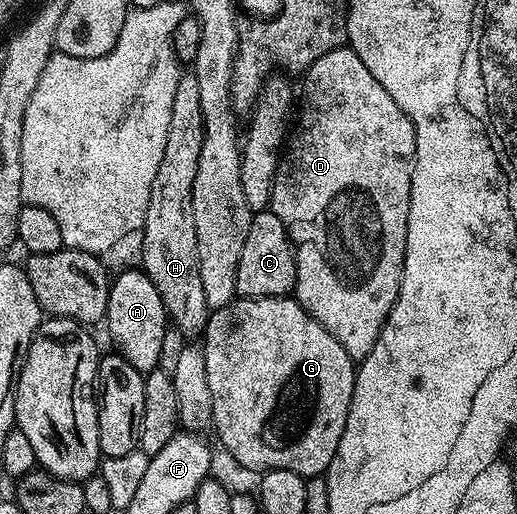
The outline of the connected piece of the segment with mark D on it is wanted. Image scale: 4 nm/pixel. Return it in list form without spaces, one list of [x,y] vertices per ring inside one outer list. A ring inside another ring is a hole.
[[[350,46],[330,50],[330,54],[322,54],[314,63],[309,64],[303,73],[304,93],[299,93],[298,100],[304,105],[300,108],[300,125],[296,128],[296,137],[291,137],[282,159],[276,166],[276,177],[272,180],[272,199],[270,211],[278,218],[282,218],[282,226],[286,226],[288,237],[292,239],[296,247],[296,286],[294,298],[307,310],[310,318],[314,318],[350,354],[353,362],[359,362],[367,358],[370,350],[374,350],[374,342],[380,337],[380,327],[386,322],[386,318],[392,313],[394,302],[400,296],[400,283],[404,277],[404,255],[406,254],[406,234],[408,233],[408,219],[410,218],[410,190],[412,189],[412,162],[416,159],[416,131],[412,120],[382,90],[382,82],[366,70],[362,58]]]

